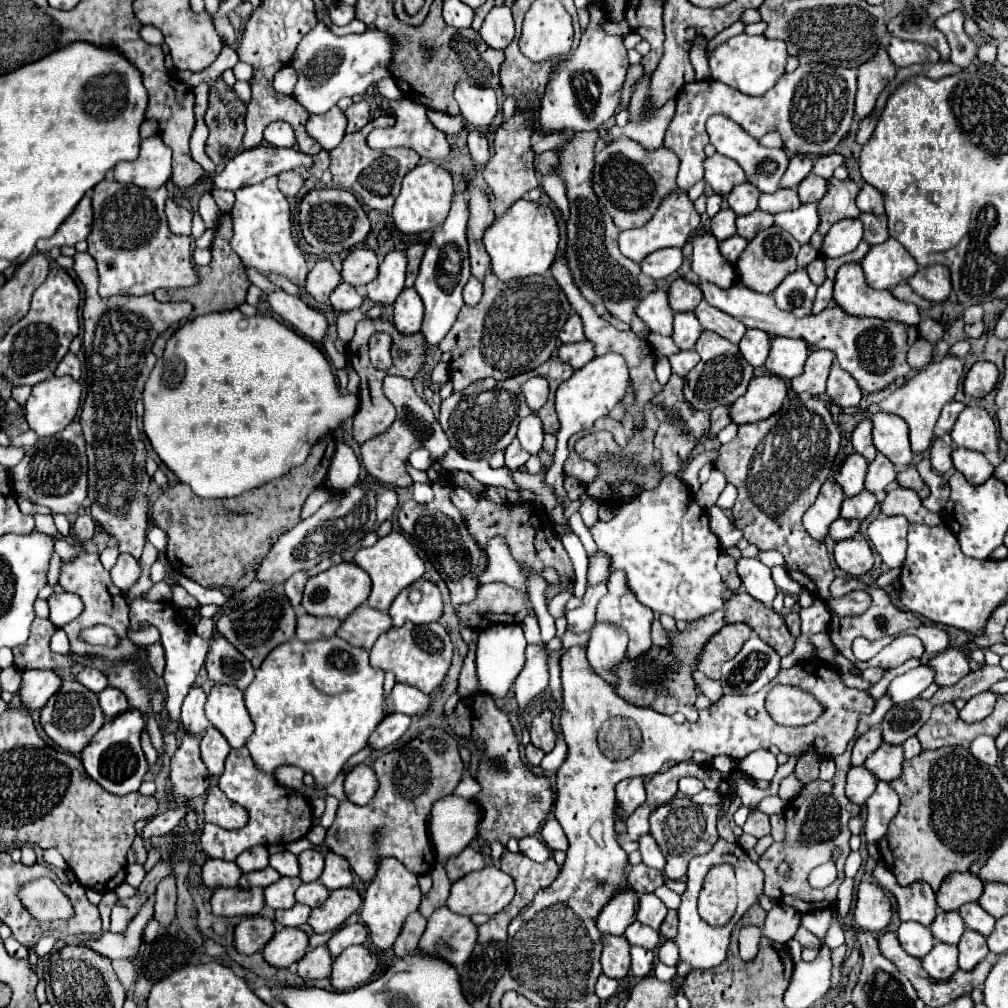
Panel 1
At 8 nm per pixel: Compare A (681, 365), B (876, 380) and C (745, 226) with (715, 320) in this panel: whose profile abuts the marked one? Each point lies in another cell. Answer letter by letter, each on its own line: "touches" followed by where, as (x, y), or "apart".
A: apart
B: touches (725, 312)
C: apart

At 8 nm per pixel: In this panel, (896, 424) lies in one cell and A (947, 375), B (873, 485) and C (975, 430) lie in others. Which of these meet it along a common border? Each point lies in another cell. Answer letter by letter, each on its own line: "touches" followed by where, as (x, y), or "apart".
A: touches (899, 417)
B: touches (888, 459)
C: apart

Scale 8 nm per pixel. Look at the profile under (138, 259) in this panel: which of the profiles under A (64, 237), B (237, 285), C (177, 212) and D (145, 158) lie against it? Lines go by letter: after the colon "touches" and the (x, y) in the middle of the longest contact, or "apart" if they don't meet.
A: touches (92, 217)
B: touches (181, 287)
C: touches (167, 222)
D: touches (135, 185)

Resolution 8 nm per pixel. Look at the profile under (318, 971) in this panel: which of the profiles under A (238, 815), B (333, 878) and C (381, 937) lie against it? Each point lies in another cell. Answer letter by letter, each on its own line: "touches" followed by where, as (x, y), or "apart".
A: apart
B: apart
C: apart

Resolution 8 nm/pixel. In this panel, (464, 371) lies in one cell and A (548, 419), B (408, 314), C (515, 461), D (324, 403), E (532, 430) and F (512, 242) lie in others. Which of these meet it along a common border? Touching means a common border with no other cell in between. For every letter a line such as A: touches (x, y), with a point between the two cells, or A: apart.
A: touches (504, 379)
B: apart
C: apart
D: apart
E: apart
F: touches (516, 278)

